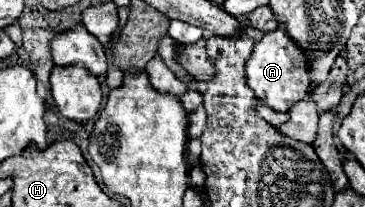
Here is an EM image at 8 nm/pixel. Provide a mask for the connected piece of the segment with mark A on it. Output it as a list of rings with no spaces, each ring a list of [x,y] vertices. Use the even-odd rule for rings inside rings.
[[[280,28],[264,34],[256,42],[250,60],[246,62],[248,86],[254,90],[260,102],[278,112],[288,112],[294,102],[308,98],[308,88],[310,88],[308,72],[310,64],[306,60],[306,52]]]

